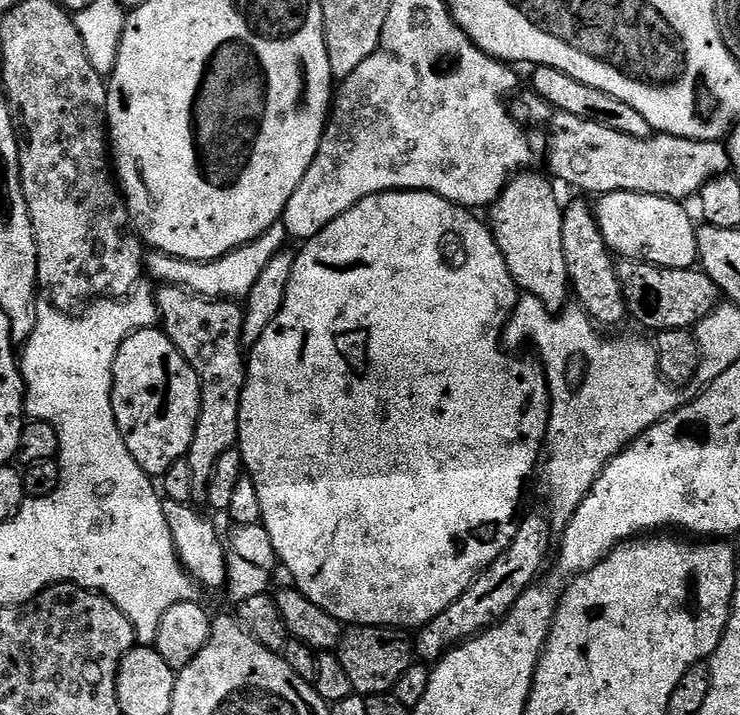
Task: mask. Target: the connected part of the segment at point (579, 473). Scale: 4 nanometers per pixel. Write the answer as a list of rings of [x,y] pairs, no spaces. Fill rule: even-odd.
[[[527,294],[517,299],[516,308],[502,333],[503,343],[512,350],[520,350],[529,340],[536,347],[535,355],[543,367],[544,377],[548,379],[548,438],[539,476],[544,483],[544,496],[548,499],[546,512],[556,530],[565,528],[604,467],[631,440],[664,420],[682,403],[681,389],[667,383],[661,376],[655,347],[649,341],[647,344],[644,340],[623,340],[620,336],[612,336],[607,340],[600,333],[601,329],[579,307],[568,306],[557,314],[550,311],[537,296]]]

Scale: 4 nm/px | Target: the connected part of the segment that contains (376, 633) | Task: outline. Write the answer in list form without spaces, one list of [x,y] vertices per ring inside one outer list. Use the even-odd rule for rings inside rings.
[[[352,626],[340,637],[338,655],[350,678],[353,693],[363,697],[373,696],[395,689],[398,679],[414,662],[415,643],[403,629]]]

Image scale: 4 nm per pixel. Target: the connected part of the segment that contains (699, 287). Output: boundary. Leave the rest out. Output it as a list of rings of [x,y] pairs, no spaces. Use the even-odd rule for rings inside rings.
[[[621,259],[618,264],[621,289],[624,291],[627,315],[637,320],[644,328],[653,328],[653,333],[678,329],[695,329],[702,318],[706,318],[722,302],[718,286],[699,267],[663,268],[653,264],[643,264],[637,260]]]

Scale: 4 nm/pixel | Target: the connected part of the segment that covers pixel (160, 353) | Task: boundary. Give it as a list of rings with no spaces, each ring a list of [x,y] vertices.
[[[159,327],[140,328],[137,332],[129,334],[120,343],[120,349],[114,358],[114,366],[112,367],[112,405],[114,406],[114,418],[118,422],[118,430],[126,442],[126,450],[130,450],[130,454],[134,454],[134,462],[138,462],[138,466],[142,466],[142,470],[147,476],[162,478],[166,474],[166,470],[170,470],[170,466],[174,462],[187,457],[190,450],[190,442],[194,442],[194,430],[198,426],[198,414],[200,413],[200,383],[198,382],[198,374],[194,374],[190,362],[186,362],[186,358],[182,358],[178,346],[174,346],[174,342],[170,342],[168,335]]]

